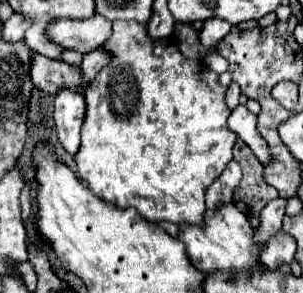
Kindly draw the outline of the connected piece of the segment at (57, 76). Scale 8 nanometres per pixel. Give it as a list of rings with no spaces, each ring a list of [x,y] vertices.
[[[36,52],[30,54],[30,62],[30,78],[42,92],[56,94],[62,88],[70,88],[76,92],[78,84],[82,82],[82,72],[78,66],[70,66],[62,60],[52,60]]]

